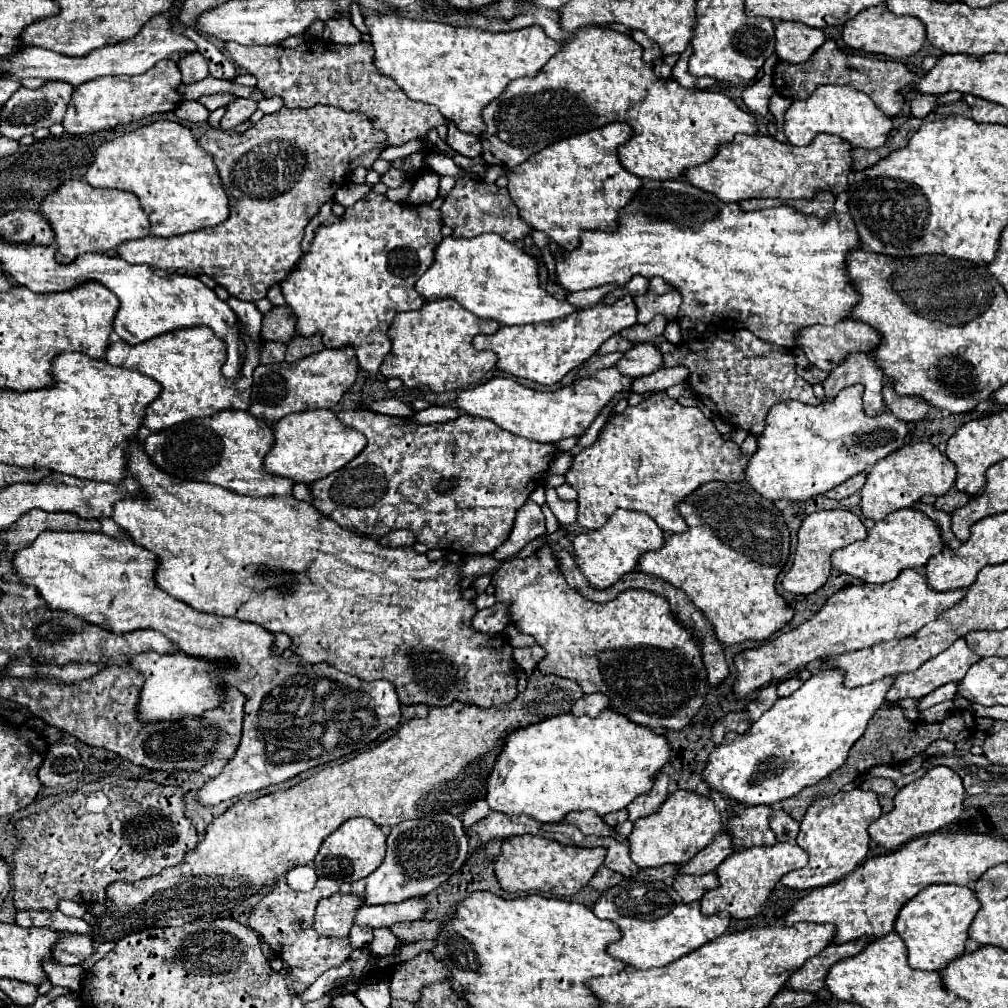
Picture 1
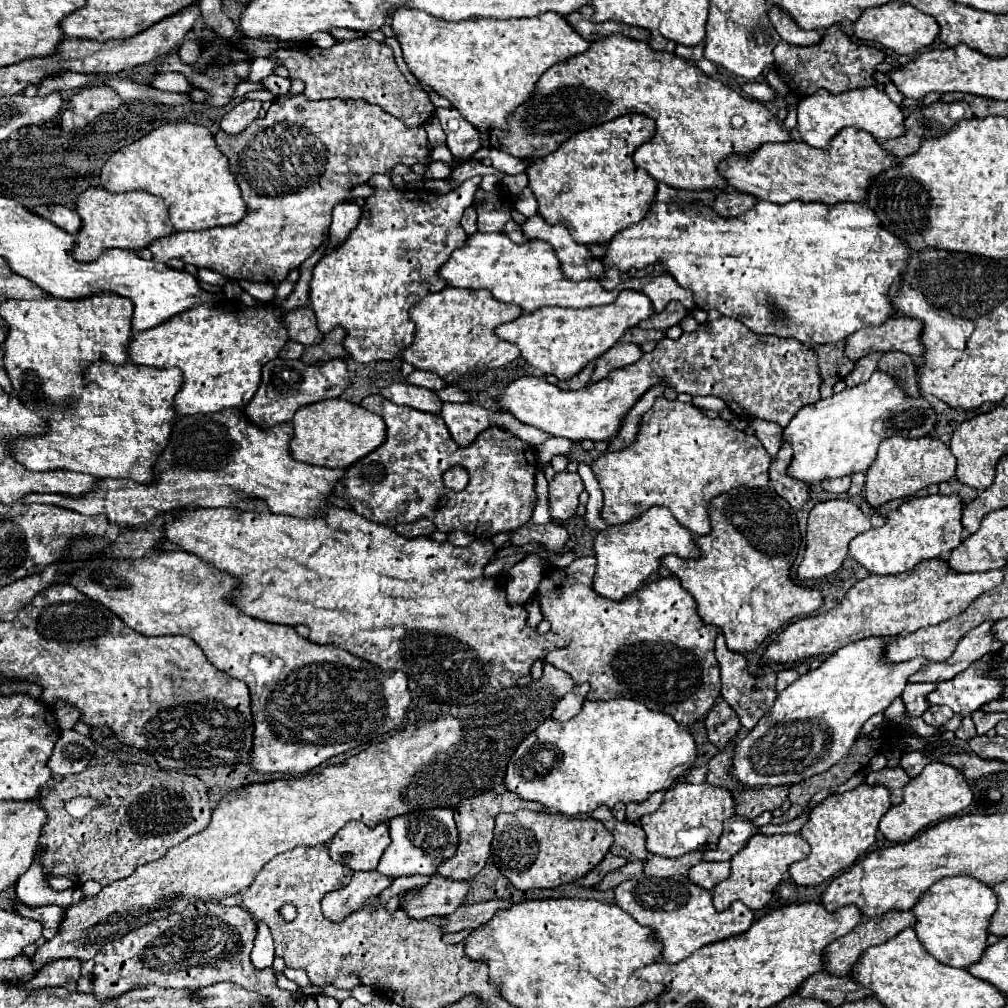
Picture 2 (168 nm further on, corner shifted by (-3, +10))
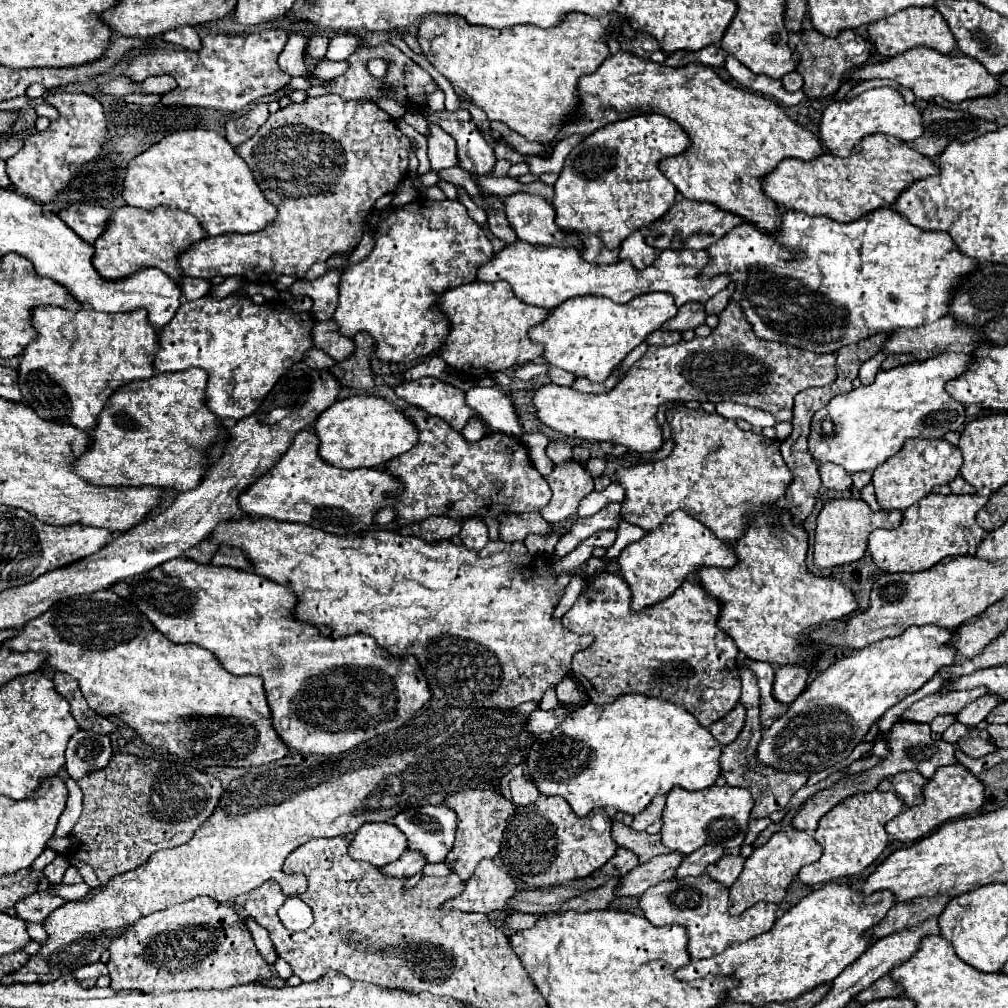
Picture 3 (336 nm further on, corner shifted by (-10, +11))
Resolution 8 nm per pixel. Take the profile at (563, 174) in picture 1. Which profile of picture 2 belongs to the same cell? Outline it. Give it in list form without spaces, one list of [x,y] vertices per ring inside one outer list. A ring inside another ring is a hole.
[[[630,113],[618,119],[612,119],[600,127],[592,127],[572,135],[564,141],[554,153],[536,159],[532,165],[526,167],[528,187],[532,189],[538,201],[538,213],[550,225],[564,225],[572,239],[582,245],[606,245],[618,231],[642,221],[644,213],[650,209],[652,197],[656,193],[656,179],[650,177],[646,171],[636,167],[632,161],[632,153],[644,141],[650,141],[654,133],[654,121],[646,115]]]

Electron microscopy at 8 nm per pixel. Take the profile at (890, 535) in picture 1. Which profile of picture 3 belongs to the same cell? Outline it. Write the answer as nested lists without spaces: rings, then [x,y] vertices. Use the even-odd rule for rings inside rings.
[[[929,494],[905,510],[899,528],[871,532],[867,550],[885,572],[923,572],[947,556],[975,554],[985,538],[985,530],[975,522],[975,514],[987,500],[987,496],[979,494]]]

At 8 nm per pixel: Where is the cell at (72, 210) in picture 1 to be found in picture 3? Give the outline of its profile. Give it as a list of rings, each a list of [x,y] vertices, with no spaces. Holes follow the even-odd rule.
[[[115,208],[113,218],[105,234],[95,242],[93,266],[105,280],[123,280],[139,272],[141,268],[159,268],[177,284],[185,276],[179,266],[179,254],[189,250],[195,242],[203,240],[207,234],[199,220],[187,212],[155,208],[155,212],[143,212],[141,208]]]

